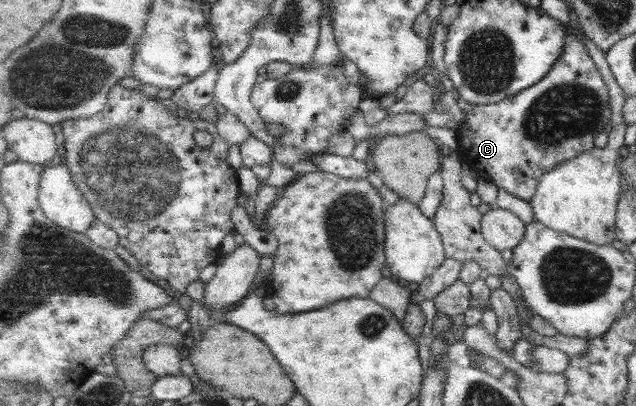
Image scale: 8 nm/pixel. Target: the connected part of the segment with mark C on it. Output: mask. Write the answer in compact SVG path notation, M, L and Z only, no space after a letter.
M570 27L564 53L538 85L530 86L529 89L501 102L472 105L472 111L470 105L463 111L463 124L457 130L457 144L466 165L473 168L479 178L493 181L497 186L527 201L531 201L538 192L542 173L595 148L595 137L603 132L603 128L607 123L611 123L614 116L610 103L610 88L585 43L570 32Z

